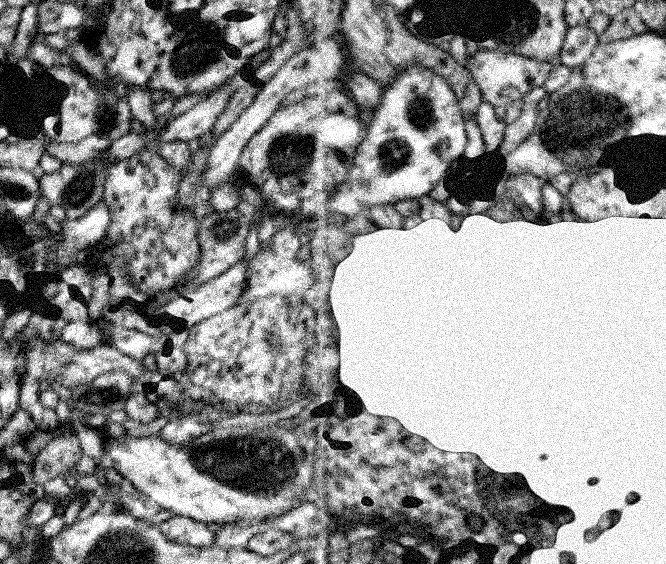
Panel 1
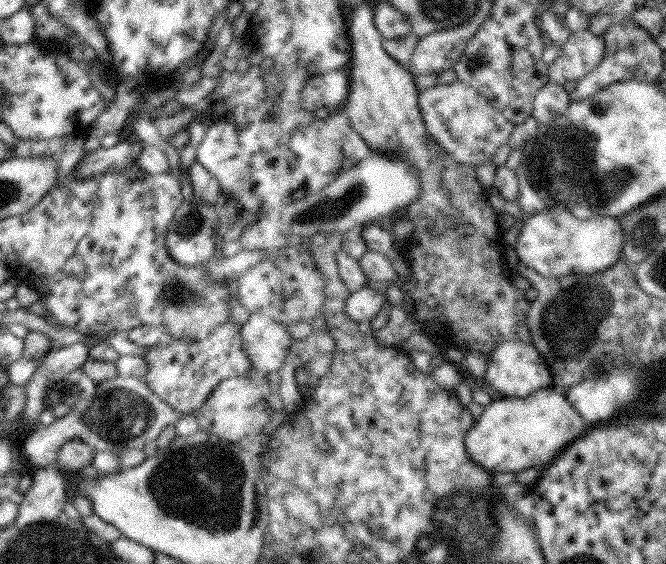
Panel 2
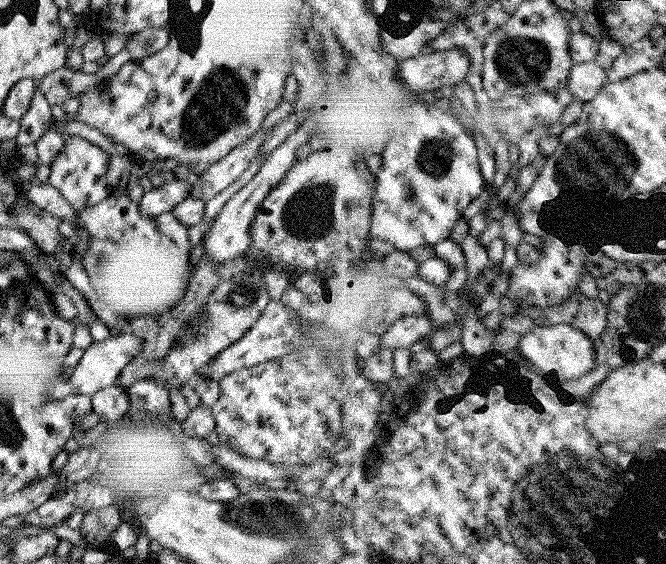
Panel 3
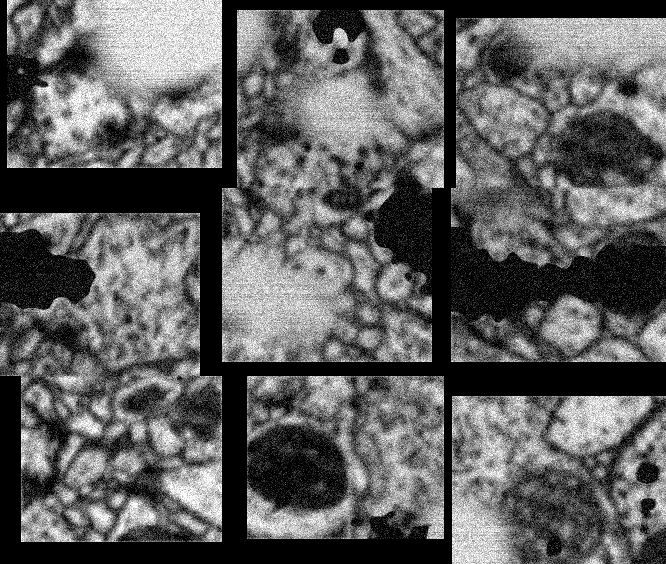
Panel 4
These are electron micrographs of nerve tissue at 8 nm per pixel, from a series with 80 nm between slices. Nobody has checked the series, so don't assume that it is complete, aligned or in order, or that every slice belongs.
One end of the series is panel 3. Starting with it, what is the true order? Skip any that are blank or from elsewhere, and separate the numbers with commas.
3, 1, 4, 2

